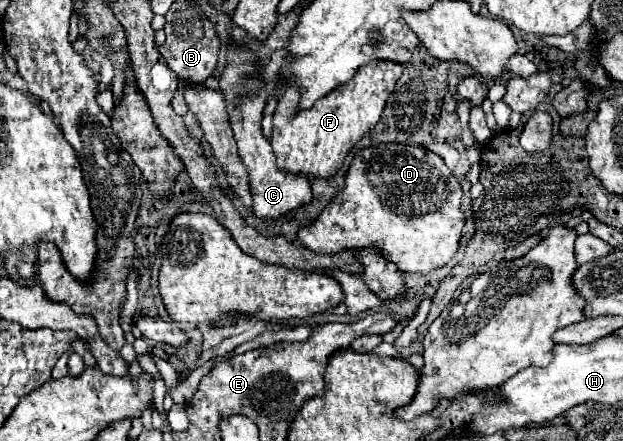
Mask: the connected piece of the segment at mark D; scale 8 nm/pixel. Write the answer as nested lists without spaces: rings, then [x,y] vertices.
[[[369,146],[355,154],[345,178],[345,188],[333,198],[329,206],[325,206],[325,210],[311,226],[299,232],[299,240],[305,248],[317,254],[337,254],[343,250],[373,248],[381,256],[385,256],[385,260],[393,262],[401,272],[429,274],[431,270],[443,268],[459,248],[461,230],[465,226],[461,196],[461,184],[437,154],[421,146]]]

